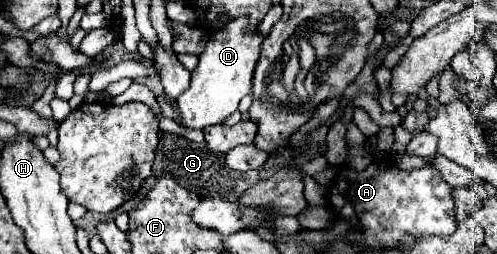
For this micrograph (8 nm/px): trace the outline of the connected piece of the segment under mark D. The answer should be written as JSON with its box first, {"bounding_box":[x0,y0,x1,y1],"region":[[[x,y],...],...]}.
{"bounding_box":[176,19,264,129],"region":[[[232,19],[222,29],[214,31],[200,53],[198,67],[192,71],[190,87],[176,99],[180,121],[188,129],[204,129],[208,125],[224,123],[234,111],[238,111],[240,99],[252,89],[252,73],[260,55],[264,37],[258,31],[248,29],[248,19]]]}

